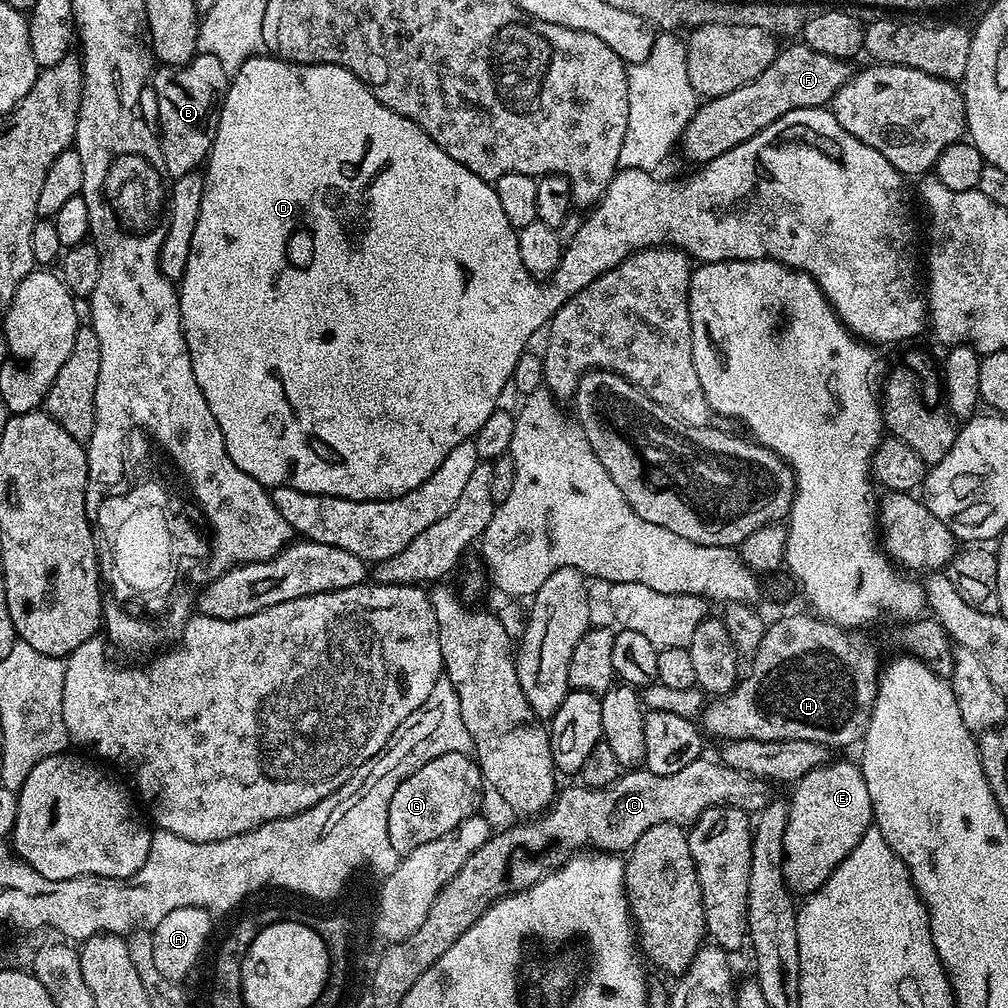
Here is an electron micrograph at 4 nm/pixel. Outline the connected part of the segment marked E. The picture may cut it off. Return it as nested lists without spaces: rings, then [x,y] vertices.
[[[835,762],[826,763],[820,768],[812,768],[810,774],[795,781],[793,788],[796,789],[788,800],[788,821],[784,839],[784,877],[793,893],[811,894],[828,881],[832,871],[848,857],[850,850],[858,846],[862,834],[866,834],[866,830],[873,827],[870,790],[866,790],[864,775],[855,763],[835,764]]]

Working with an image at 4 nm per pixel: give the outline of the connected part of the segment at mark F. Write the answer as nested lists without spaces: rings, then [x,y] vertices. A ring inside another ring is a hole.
[[[792,42],[788,45],[790,45],[789,48],[781,47],[777,51],[774,63],[766,70],[762,70],[762,74],[758,74],[758,78],[746,82],[746,86],[738,86],[738,90],[730,90],[730,94],[705,99],[697,107],[679,142],[679,147],[684,148],[685,154],[690,159],[697,160],[697,165],[703,166],[709,160],[726,154],[726,150],[754,138],[754,134],[766,130],[766,126],[778,122],[778,118],[782,118],[782,114],[790,114],[790,110],[823,107],[831,103],[838,90],[854,73],[849,61],[836,60],[830,58],[829,55],[819,54],[817,51],[810,50],[810,46],[806,46],[802,42]]]

